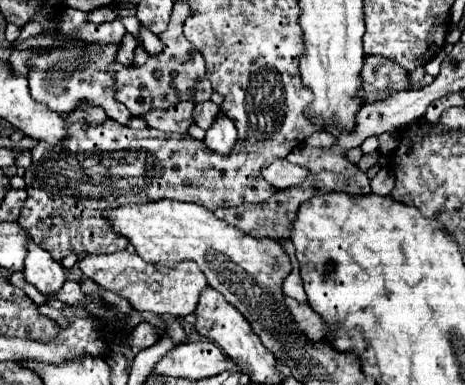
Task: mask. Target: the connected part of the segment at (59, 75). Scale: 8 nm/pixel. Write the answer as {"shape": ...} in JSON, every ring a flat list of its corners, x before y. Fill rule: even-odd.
{"shape":[[95,43,95,49,51,49,45,53,33,55,27,63,31,67,29,79,29,93,35,101,47,105,53,113,61,113,65,117,81,103,89,103,101,107,109,119,115,119,121,125,127,125,131,113,123,103,115,99,113,93,113,75,111,65,117,61,117,51,121,43]]}

